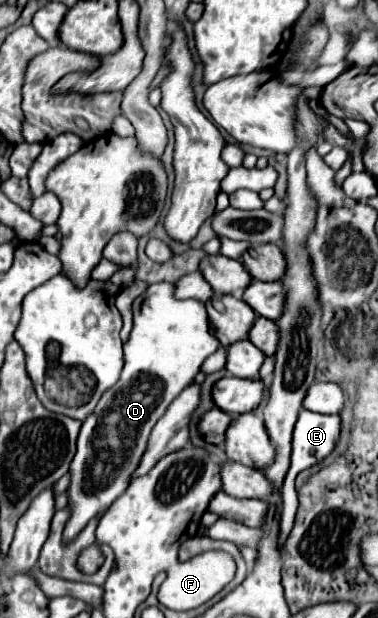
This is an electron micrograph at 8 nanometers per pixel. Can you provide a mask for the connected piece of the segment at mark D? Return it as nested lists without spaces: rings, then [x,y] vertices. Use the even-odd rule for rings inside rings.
[[[157,282],[133,302],[133,330],[123,344],[125,366],[121,378],[101,396],[77,438],[77,454],[69,468],[67,508],[71,516],[63,530],[65,544],[73,542],[89,520],[103,514],[127,490],[147,450],[155,422],[195,382],[207,356],[221,346],[211,334],[205,304],[195,298],[175,298],[175,288],[173,282]]]

